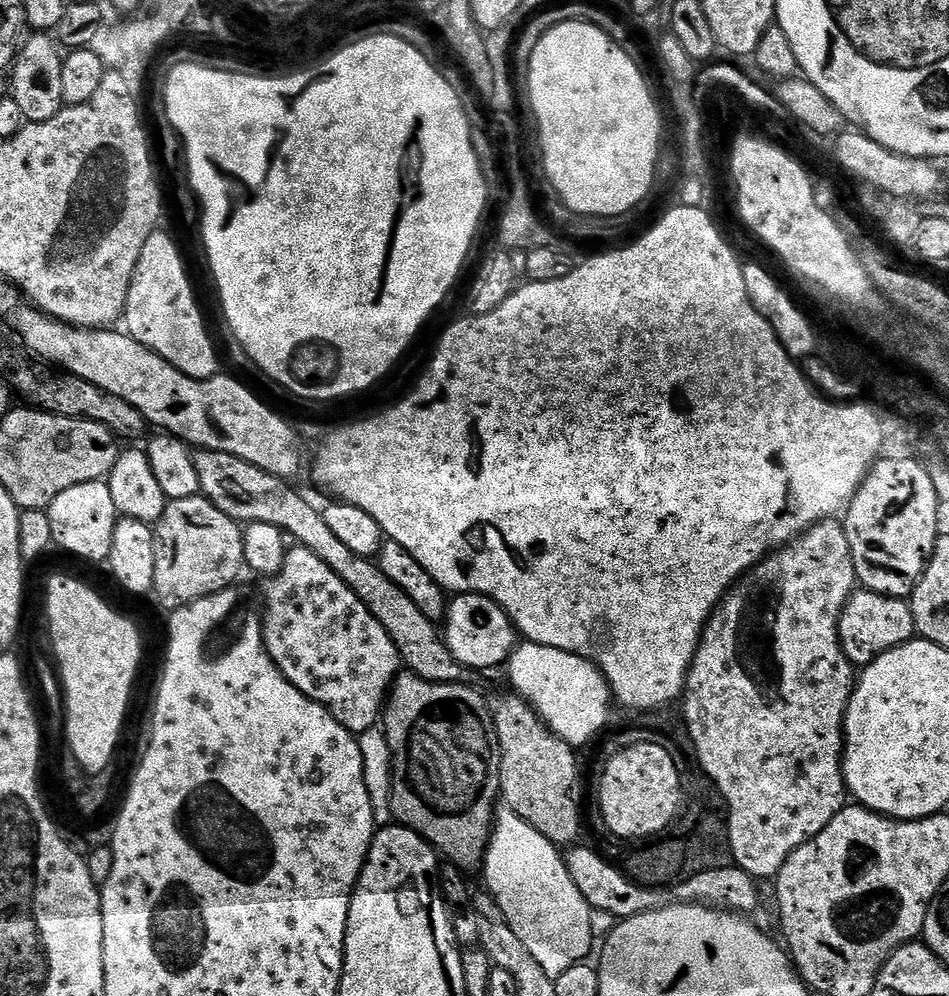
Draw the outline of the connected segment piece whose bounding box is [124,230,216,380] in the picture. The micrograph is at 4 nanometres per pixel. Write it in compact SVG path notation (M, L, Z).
M158 231L152 232L143 247L135 276L127 295L124 323L127 333L139 344L159 355L183 374L197 379L213 376L216 360L210 335L202 332L202 324L186 282L185 263L178 259L172 242Z

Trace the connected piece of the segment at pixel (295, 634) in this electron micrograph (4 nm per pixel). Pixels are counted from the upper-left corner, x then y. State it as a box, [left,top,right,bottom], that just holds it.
[262,547,402,734]

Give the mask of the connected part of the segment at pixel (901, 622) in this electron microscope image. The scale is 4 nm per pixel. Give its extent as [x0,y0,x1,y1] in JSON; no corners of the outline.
[840,590,916,666]

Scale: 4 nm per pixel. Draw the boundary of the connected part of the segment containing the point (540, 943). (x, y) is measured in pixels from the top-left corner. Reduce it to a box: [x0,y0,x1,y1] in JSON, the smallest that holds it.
[482,821,592,980]

